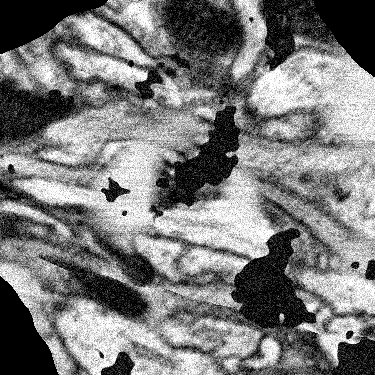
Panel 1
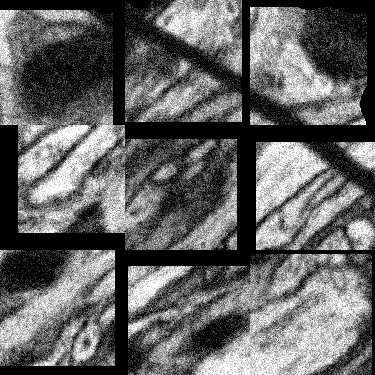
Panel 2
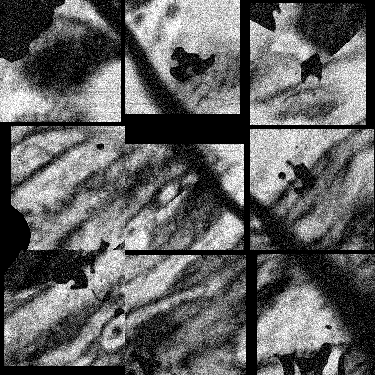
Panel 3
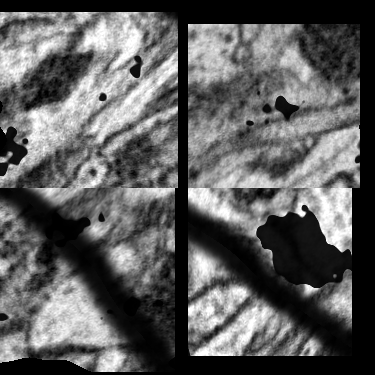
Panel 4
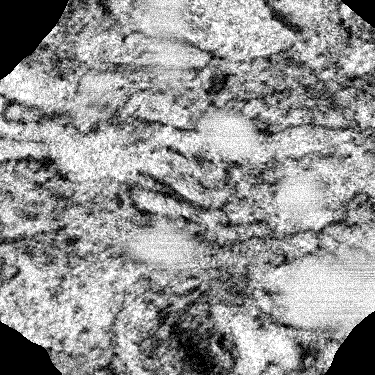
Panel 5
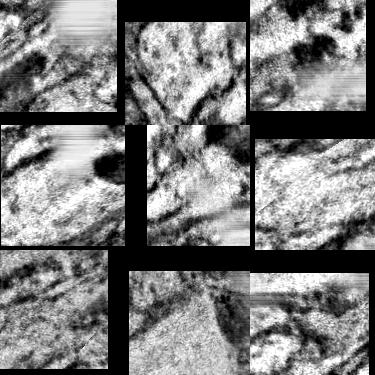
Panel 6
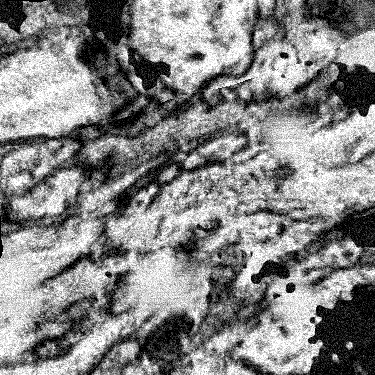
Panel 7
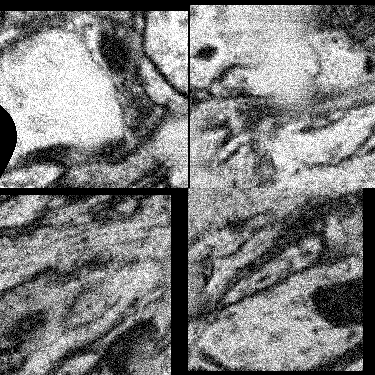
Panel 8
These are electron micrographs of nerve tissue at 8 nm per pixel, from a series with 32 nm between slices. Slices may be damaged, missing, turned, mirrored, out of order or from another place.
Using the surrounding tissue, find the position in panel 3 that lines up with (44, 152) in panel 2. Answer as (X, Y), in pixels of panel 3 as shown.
(30, 151)

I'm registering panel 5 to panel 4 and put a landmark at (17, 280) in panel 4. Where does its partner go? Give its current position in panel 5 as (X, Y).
(254, 90)

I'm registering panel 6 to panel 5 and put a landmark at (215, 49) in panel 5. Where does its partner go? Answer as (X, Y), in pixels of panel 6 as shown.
(8, 177)

